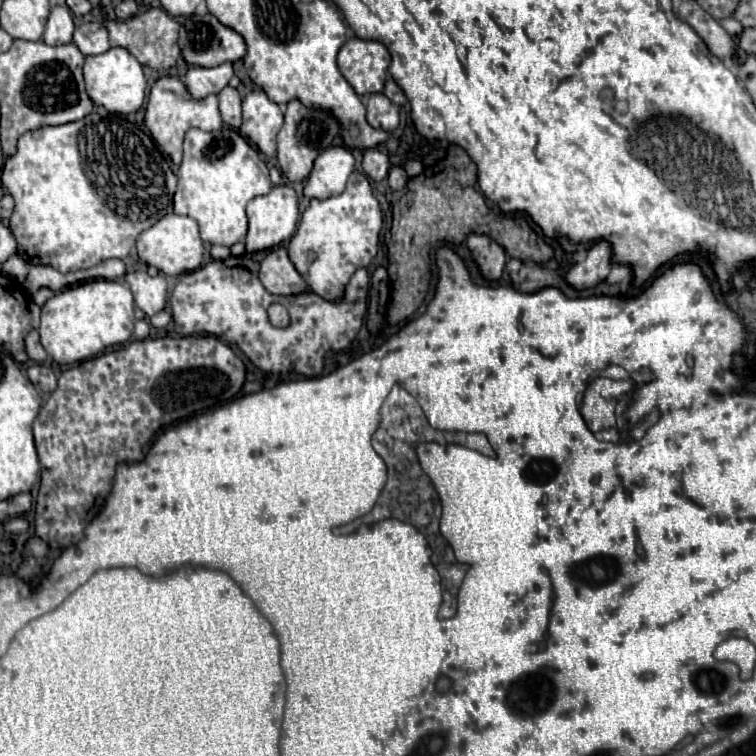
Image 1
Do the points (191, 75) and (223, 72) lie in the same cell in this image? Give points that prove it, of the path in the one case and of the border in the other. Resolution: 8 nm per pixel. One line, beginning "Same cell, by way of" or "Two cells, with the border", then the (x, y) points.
Same cell, by way of (207, 74)

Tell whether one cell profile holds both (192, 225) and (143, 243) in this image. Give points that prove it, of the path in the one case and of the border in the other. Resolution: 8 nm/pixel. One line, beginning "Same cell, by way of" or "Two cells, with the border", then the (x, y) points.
Same cell, by way of (181, 220), (158, 228)

